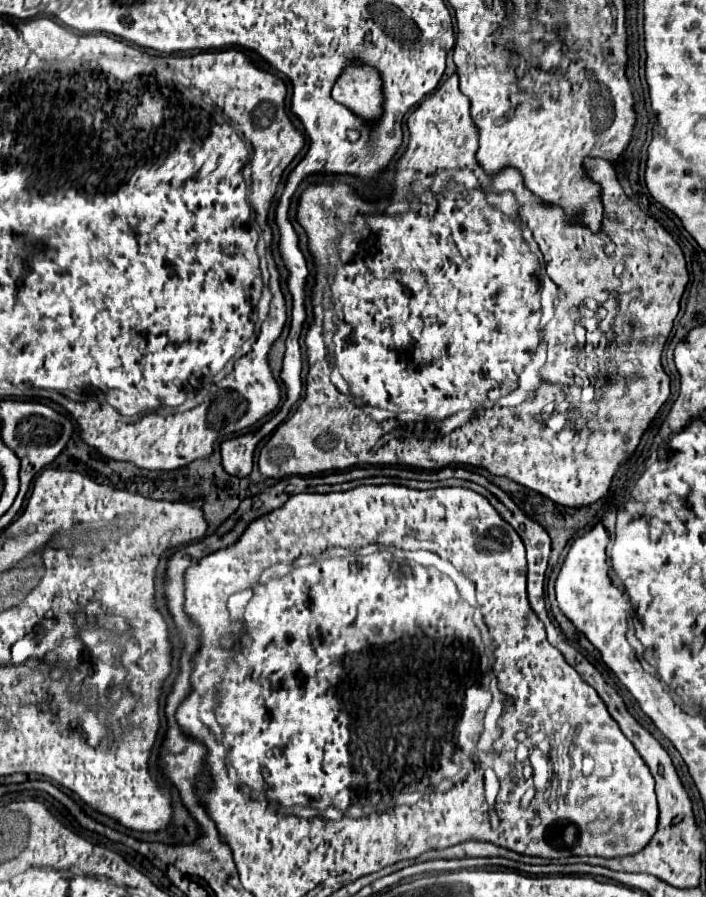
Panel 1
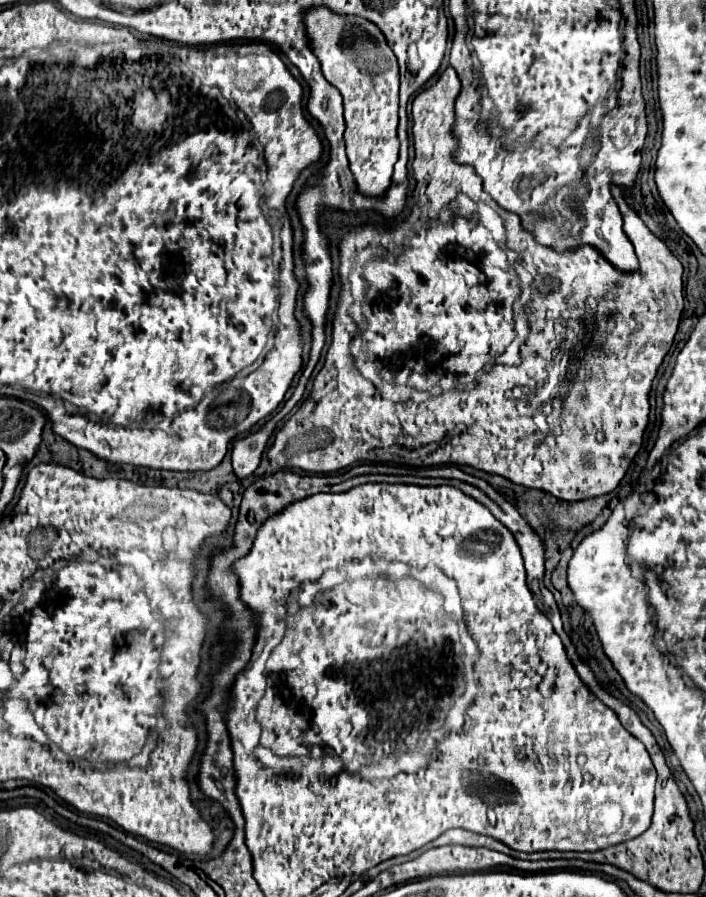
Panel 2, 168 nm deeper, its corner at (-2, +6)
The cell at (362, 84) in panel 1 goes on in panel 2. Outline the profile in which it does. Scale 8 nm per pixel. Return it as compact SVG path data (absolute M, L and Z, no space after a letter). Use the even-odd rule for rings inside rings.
M309 7L305 17L305 35L309 35L309 47L319 59L325 79L337 87L343 97L347 159L357 189L365 197L381 199L391 185L393 165L399 157L397 59L389 49L381 29L363 17L337 15L327 7Z

